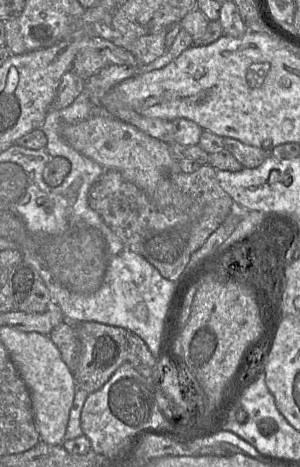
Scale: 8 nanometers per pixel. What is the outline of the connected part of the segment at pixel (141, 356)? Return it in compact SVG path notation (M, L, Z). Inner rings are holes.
M98 322L74 323L74 329L80 342L78 366L73 373L77 388L89 394L97 391L125 362L129 362L143 377L152 377L157 359L137 334L125 328Z

